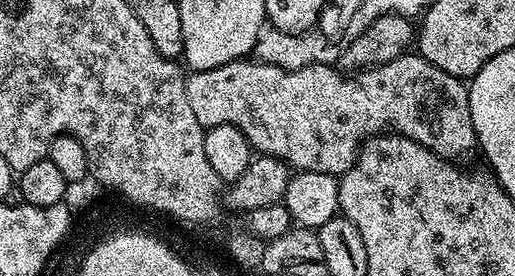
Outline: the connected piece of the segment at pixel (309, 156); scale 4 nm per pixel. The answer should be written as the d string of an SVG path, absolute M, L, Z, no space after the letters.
M408 51L403 56L393 59L384 65L378 65L372 69L358 70L354 75L348 75L346 72L340 71L334 64L310 65L300 69L282 69L281 67L267 65L264 61L244 59L242 61L234 61L233 63L225 63L221 67L213 67L205 71L194 71L187 77L189 107L193 107L193 115L197 115L197 123L201 123L204 127L236 125L246 135L247 142L249 142L256 154L281 159L295 171L312 169L318 173L334 173L336 175L345 174L349 171L349 167L353 167L353 163L359 158L359 150L366 138L374 137L387 130L393 133L402 133L403 136L421 143L421 147L433 151L437 156L444 157L447 161L458 162L460 160L459 157L465 156L470 149L474 150L477 145L475 132L473 131L473 115L469 111L469 95L467 91L468 86L460 78L441 71L441 67L433 67L433 63L429 63L415 51Z

